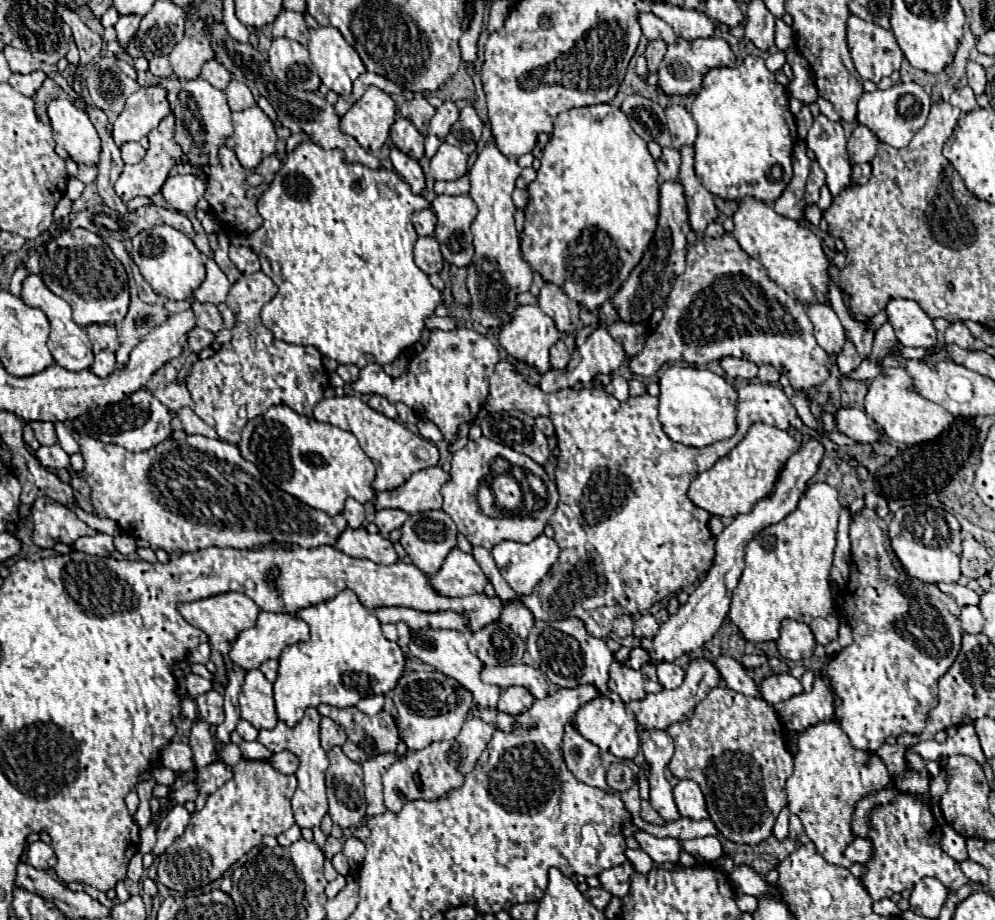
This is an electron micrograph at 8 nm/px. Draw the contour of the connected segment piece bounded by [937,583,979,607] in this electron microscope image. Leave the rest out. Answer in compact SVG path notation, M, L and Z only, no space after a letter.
M939 583L937 585L945 595L951 595L959 607L965 607L965 605L977 605L979 603L979 595L959 583Z

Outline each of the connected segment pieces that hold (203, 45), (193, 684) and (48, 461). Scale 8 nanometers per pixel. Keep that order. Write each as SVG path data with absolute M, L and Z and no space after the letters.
M203 19L195 21L191 27L187 27L185 37L169 53L173 73L179 79L187 79L187 81L197 79L203 63L215 57L209 35L203 31L203 27L205 27Z
M189 675L187 679L185 679L185 687L187 687L187 693L189 695L193 695L193 697L199 697L199 695L203 695L205 691L209 691L213 685L211 685L211 681L209 679L203 679L203 677L199 677L199 675Z
M61 445L39 447L35 451L35 457L45 469L67 469L69 467L69 455L61 449Z

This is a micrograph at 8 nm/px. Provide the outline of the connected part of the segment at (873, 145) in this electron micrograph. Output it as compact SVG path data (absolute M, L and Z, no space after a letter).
M857 125L849 139L851 163L871 161L877 153L877 147L879 147L879 139L875 137L875 133L871 133L871 129L867 129L865 125Z

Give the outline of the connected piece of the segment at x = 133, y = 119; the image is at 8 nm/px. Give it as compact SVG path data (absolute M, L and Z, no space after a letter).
M149 85L133 93L123 113L113 123L113 139L121 147L125 141L139 141L151 129L155 129L163 117L171 113L171 105L167 101L167 89L159 85Z

